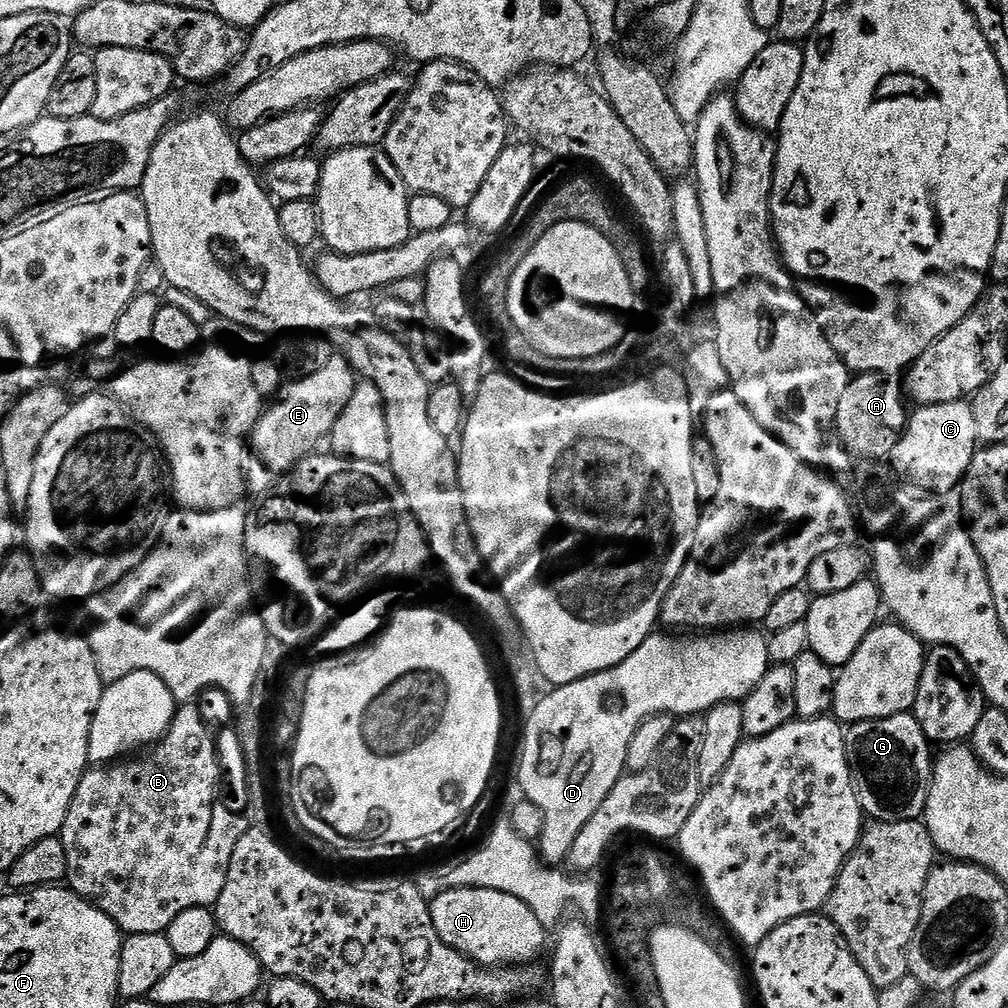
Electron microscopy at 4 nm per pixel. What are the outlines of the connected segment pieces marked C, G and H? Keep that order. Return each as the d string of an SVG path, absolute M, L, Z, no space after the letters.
M968 400L942 402L938 406L917 407L908 417L908 425L894 446L890 457L890 467L901 481L907 482L913 489L924 494L940 494L936 492L955 493L961 480L968 475L968 467L978 451L978 430L972 404Z
M912 712L849 724L844 728L844 741L852 785L865 817L882 822L923 817L932 781L934 748Z
M451 888L435 893L430 907L438 938L485 968L533 963L544 948L546 930L542 922L538 922L534 910L530 910L522 898L514 898L514 894L485 888Z

